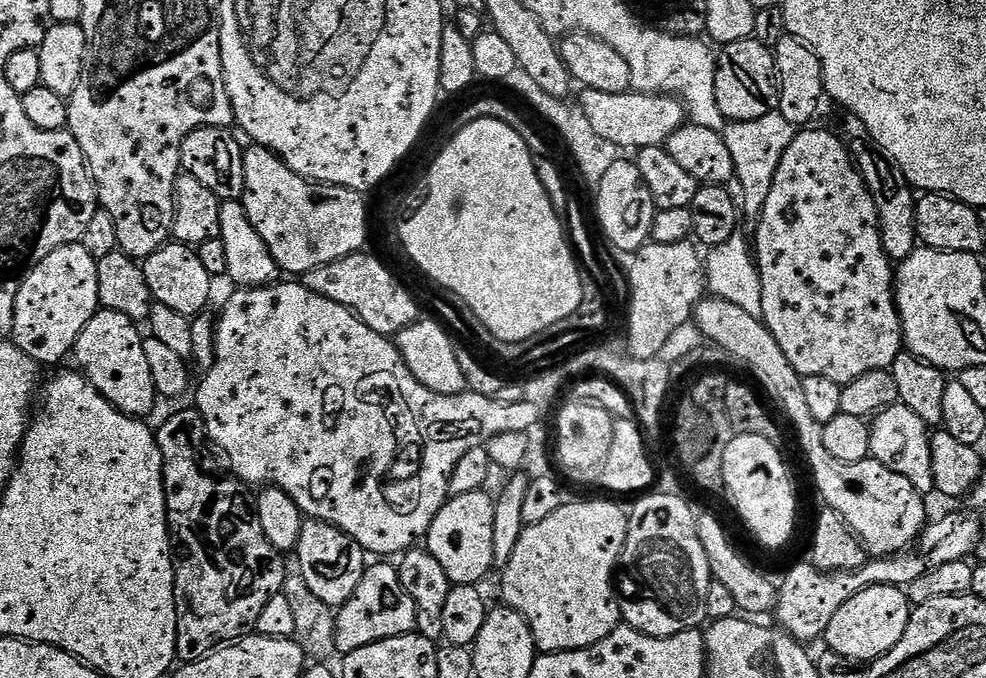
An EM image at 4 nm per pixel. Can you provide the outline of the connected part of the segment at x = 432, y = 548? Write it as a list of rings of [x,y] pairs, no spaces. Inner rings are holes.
[[[483,490],[451,497],[444,503],[442,510],[438,510],[434,518],[426,537],[426,547],[430,554],[434,554],[434,558],[438,558],[438,563],[442,565],[442,570],[446,570],[446,578],[452,585],[479,585],[480,579],[496,564],[494,558],[494,500]]]

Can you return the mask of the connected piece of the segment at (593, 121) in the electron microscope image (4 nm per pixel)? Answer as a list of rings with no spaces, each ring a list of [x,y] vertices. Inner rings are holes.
[[[589,88],[583,89],[579,94],[581,96],[578,108],[590,120],[590,126],[593,127],[594,133],[601,138],[606,138],[607,142],[613,143],[620,150],[626,150],[626,148],[639,150],[646,146],[665,145],[670,134],[674,134],[674,130],[678,130],[686,122],[686,109],[674,96],[635,90],[622,94],[602,94],[602,90],[590,90]]]

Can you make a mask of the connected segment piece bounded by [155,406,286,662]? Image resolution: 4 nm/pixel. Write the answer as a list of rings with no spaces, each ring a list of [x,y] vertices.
[[[189,406],[189,408],[182,409],[181,412],[174,413],[173,416],[166,417],[161,422],[160,428],[155,429],[155,433],[158,450],[162,454],[162,462],[164,463],[164,493],[166,494],[166,510],[168,511],[168,537],[172,539],[172,569],[176,575],[176,659],[180,662],[191,662],[202,659],[209,652],[229,642],[235,642],[240,637],[249,635],[255,629],[258,614],[262,614],[266,602],[270,602],[270,598],[274,594],[284,591],[285,557],[274,546],[270,546],[270,538],[266,538],[266,534],[262,530],[262,522],[258,522],[256,509],[250,496],[248,500],[249,489],[244,481],[237,480],[231,474],[219,476],[212,469],[211,462],[207,460],[209,452],[206,447],[209,443],[208,431],[204,425],[204,420],[195,407]]]

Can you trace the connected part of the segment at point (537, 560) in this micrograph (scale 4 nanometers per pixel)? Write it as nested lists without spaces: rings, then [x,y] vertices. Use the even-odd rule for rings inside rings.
[[[615,499],[580,500],[577,504],[566,502],[562,510],[550,514],[543,522],[525,527],[510,562],[502,566],[504,577],[500,580],[503,603],[514,609],[530,626],[534,642],[541,653],[569,652],[589,648],[606,638],[621,623],[620,602],[614,587],[614,573],[628,533],[628,512],[615,504]]]

